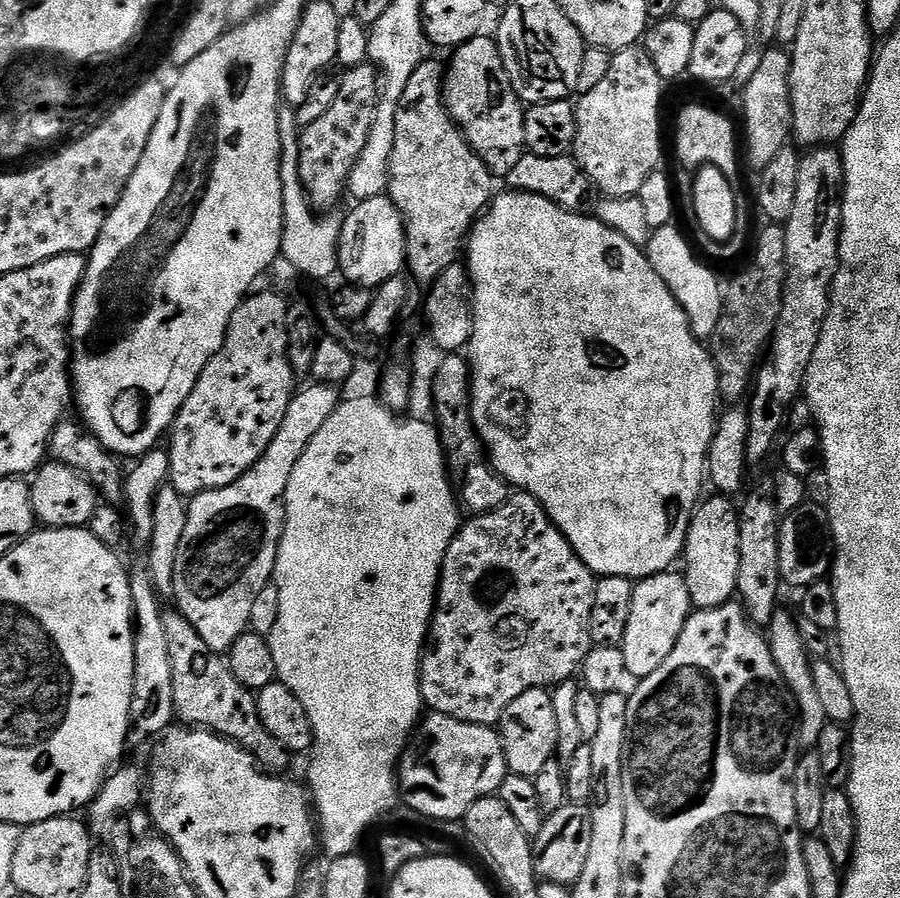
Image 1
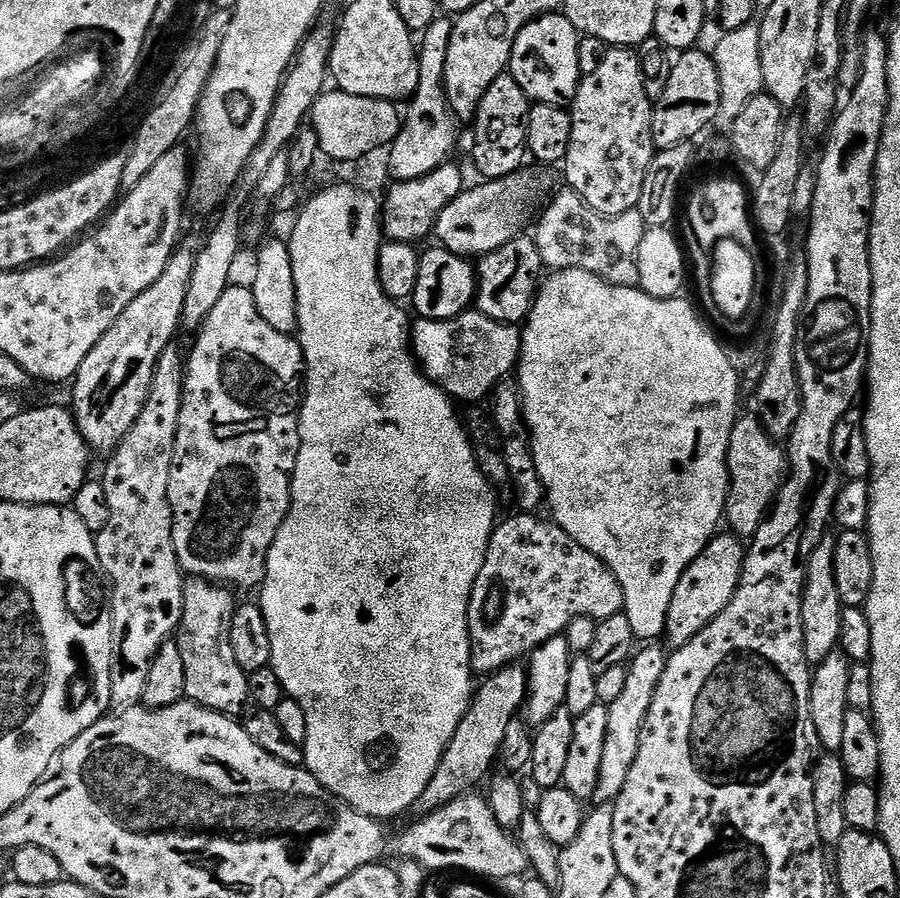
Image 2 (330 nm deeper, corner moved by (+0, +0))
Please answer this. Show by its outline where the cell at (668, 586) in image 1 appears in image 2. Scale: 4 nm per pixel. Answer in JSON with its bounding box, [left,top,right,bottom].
[664,534,745,649]

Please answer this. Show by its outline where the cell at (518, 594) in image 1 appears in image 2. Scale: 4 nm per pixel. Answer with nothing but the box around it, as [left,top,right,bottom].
[470,514,624,678]

